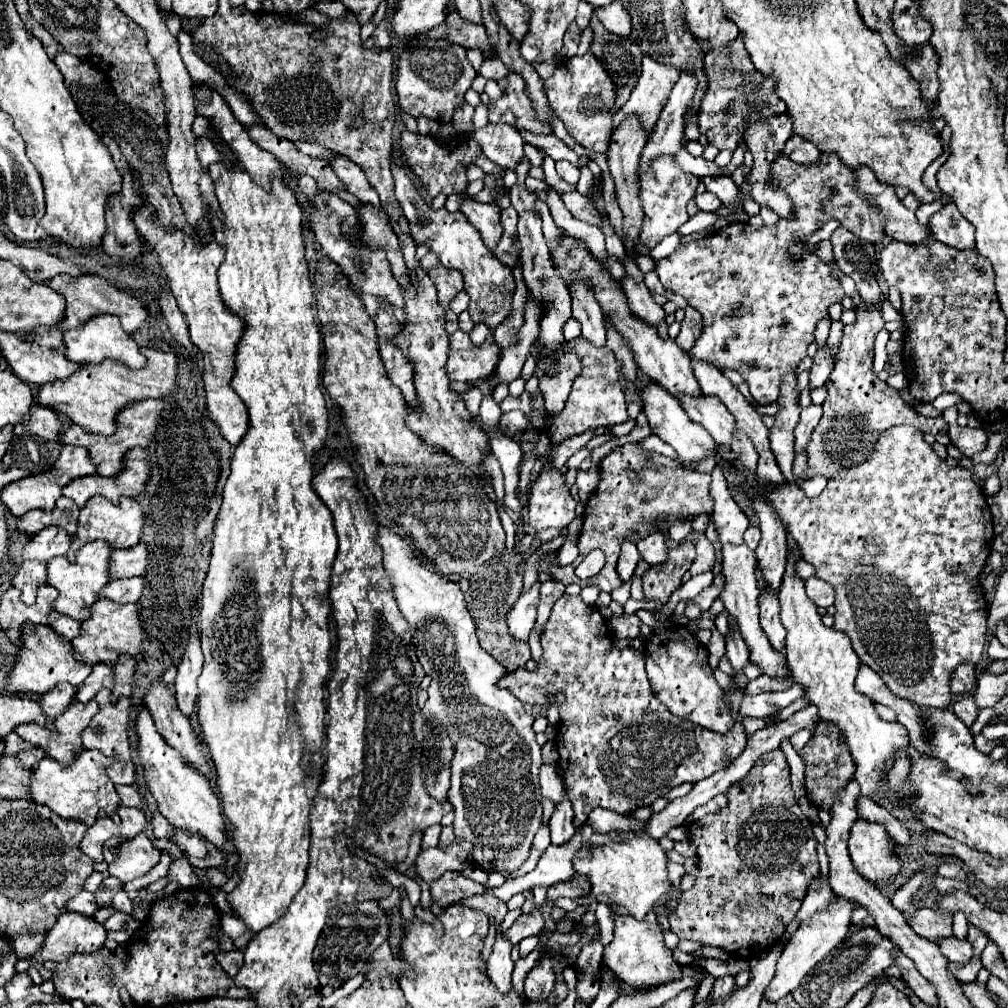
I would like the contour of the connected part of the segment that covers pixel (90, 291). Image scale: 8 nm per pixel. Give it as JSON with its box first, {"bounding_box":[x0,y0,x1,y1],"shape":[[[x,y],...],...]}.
{"bounding_box":[47,274,149,334],"shape":[[[59,274],[55,276],[53,280],[47,282],[51,288],[57,288],[57,292],[61,292],[67,300],[67,308],[65,308],[65,320],[61,322],[59,330],[71,330],[71,328],[79,328],[81,324],[89,322],[93,316],[99,316],[99,314],[115,314],[119,316],[121,324],[123,324],[123,330],[127,334],[133,334],[135,330],[139,330],[145,320],[149,318],[149,312],[147,308],[143,306],[143,300],[109,284],[105,278],[101,276],[95,276],[95,274],[83,274],[83,276],[69,276],[69,274]]]}

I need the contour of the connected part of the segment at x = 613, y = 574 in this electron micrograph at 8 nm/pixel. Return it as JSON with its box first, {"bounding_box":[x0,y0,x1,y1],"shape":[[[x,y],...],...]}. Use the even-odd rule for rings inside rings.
{"bounding_box":[549,444,713,592],"shape":[[[623,444],[619,448],[615,448],[611,454],[607,454],[601,462],[601,482],[597,486],[597,490],[589,496],[587,504],[585,504],[585,512],[583,512],[583,528],[581,528],[581,534],[577,538],[577,548],[579,548],[579,554],[589,554],[593,548],[601,548],[607,556],[607,562],[603,566],[603,570],[589,578],[589,580],[579,580],[575,576],[575,566],[579,564],[579,560],[575,564],[569,564],[569,566],[559,566],[559,552],[555,552],[555,560],[551,562],[551,570],[549,574],[563,582],[563,584],[579,584],[579,586],[599,586],[603,592],[613,592],[617,590],[623,582],[617,574],[617,558],[621,554],[621,544],[625,540],[631,540],[631,542],[639,542],[641,538],[649,536],[649,534],[655,534],[655,532],[665,532],[669,530],[675,522],[679,520],[691,520],[695,516],[709,516],[713,512],[713,500],[709,496],[709,484],[711,484],[711,474],[701,474],[701,472],[693,472],[693,470],[687,470],[683,468],[679,462],[675,460],[669,460],[661,454],[653,454],[653,452],[647,452],[643,448],[639,448],[637,444]]]}

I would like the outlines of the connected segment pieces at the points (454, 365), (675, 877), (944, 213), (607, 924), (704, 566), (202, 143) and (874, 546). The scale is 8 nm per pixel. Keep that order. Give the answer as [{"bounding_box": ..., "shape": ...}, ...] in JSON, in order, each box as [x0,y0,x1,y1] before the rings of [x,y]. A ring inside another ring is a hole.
[{"bounding_box":[447,336,501,382],"shape":[[[489,336],[477,350],[458,351],[449,354],[447,372],[451,380],[473,382],[477,378],[489,378],[499,362],[501,350]]]},{"bounding_box":[667,862,685,892],"shape":[[[669,862],[667,870],[669,870],[669,880],[671,880],[671,884],[673,884],[673,890],[679,892],[679,890],[681,890],[681,888],[679,888],[679,886],[681,886],[681,878],[685,876],[685,868],[683,868],[681,864]]]},{"bounding_box":[929,202,975,250],"shape":[[[947,202],[945,208],[929,218],[929,228],[939,242],[957,250],[973,250],[975,228],[961,216],[953,202]]]},{"bounding_box":[595,902,615,944],"shape":[[[599,902],[595,916],[597,916],[599,936],[601,936],[601,942],[603,942],[603,944],[609,944],[611,938],[613,938],[613,914],[615,914],[615,912],[613,912],[607,904]]]},{"bounding_box":[689,536,715,575],"shape":[[[699,536],[699,540],[695,542],[695,552],[697,552],[697,558],[689,568],[691,575],[712,571],[715,564],[715,552],[713,552],[711,542],[705,536]]]},{"bounding_box":[197,138,221,170],"shape":[[[197,138],[197,156],[199,156],[199,162],[205,170],[209,164],[221,160],[221,156],[215,150],[215,144],[209,138]]]},{"bounding_box":[767,426,993,708],"shape":[[[893,426],[885,430],[879,438],[877,444],[873,446],[873,456],[863,462],[857,468],[843,470],[829,478],[827,488],[815,496],[807,498],[797,486],[783,486],[767,492],[767,500],[773,504],[777,510],[779,518],[787,524],[787,530],[791,538],[797,542],[801,556],[815,566],[815,576],[827,580],[835,588],[835,624],[839,632],[845,632],[851,638],[853,650],[859,656],[859,662],[875,670],[883,682],[891,688],[893,694],[899,698],[905,698],[909,702],[915,702],[919,706],[933,706],[933,708],[949,708],[951,704],[951,690],[949,682],[953,676],[953,670],[963,664],[963,662],[973,662],[977,664],[983,656],[985,650],[985,622],[987,622],[987,602],[983,596],[983,588],[979,582],[979,574],[985,568],[985,560],[991,552],[993,544],[993,520],[989,512],[989,504],[985,500],[983,490],[975,484],[971,470],[959,468],[959,466],[949,466],[945,460],[941,460],[935,450],[923,440],[923,432],[915,426]]]}]

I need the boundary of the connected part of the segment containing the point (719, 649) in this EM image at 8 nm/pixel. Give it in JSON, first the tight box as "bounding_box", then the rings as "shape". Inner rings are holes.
{"bounding_box":[707,628,726,670],"shape":[[[716,628],[712,629],[712,636],[709,644],[707,645],[707,650],[709,654],[709,665],[712,670],[715,670],[720,659],[726,654],[726,644],[724,637],[721,636]]]}

